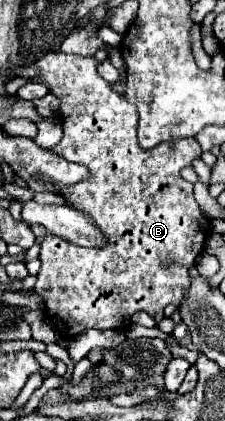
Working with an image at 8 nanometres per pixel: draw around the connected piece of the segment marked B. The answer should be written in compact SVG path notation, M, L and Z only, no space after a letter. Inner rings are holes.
M53 51L39 61L21 67L17 75L49 85L51 93L59 97L63 139L57 147L53 147L53 151L63 155L67 161L87 165L91 171L89 179L69 187L63 197L77 211L91 215L109 239L109 245L103 249L85 249L47 233L39 255L41 271L33 291L43 297L45 313L57 327L59 335L73 339L75 335L81 335L89 329L127 329L131 317L139 311L155 315L169 303L179 305L185 297L185 289L189 287L189 267L195 265L195 259L203 251L209 231L209 219L201 213L197 201L193 199L193 185L179 175L183 167L201 157L199 143L195 139L175 139L163 142L149 151L141 149L137 143L137 109L125 99L125 95L115 93L109 83L97 75L95 57L65 55L61 51ZM167 259L173 263L163 267Z

